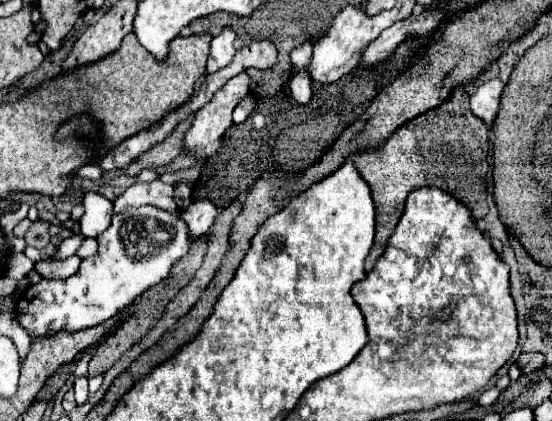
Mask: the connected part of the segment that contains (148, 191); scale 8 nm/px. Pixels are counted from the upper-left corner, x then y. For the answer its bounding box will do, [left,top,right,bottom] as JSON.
[113,178,177,212]

